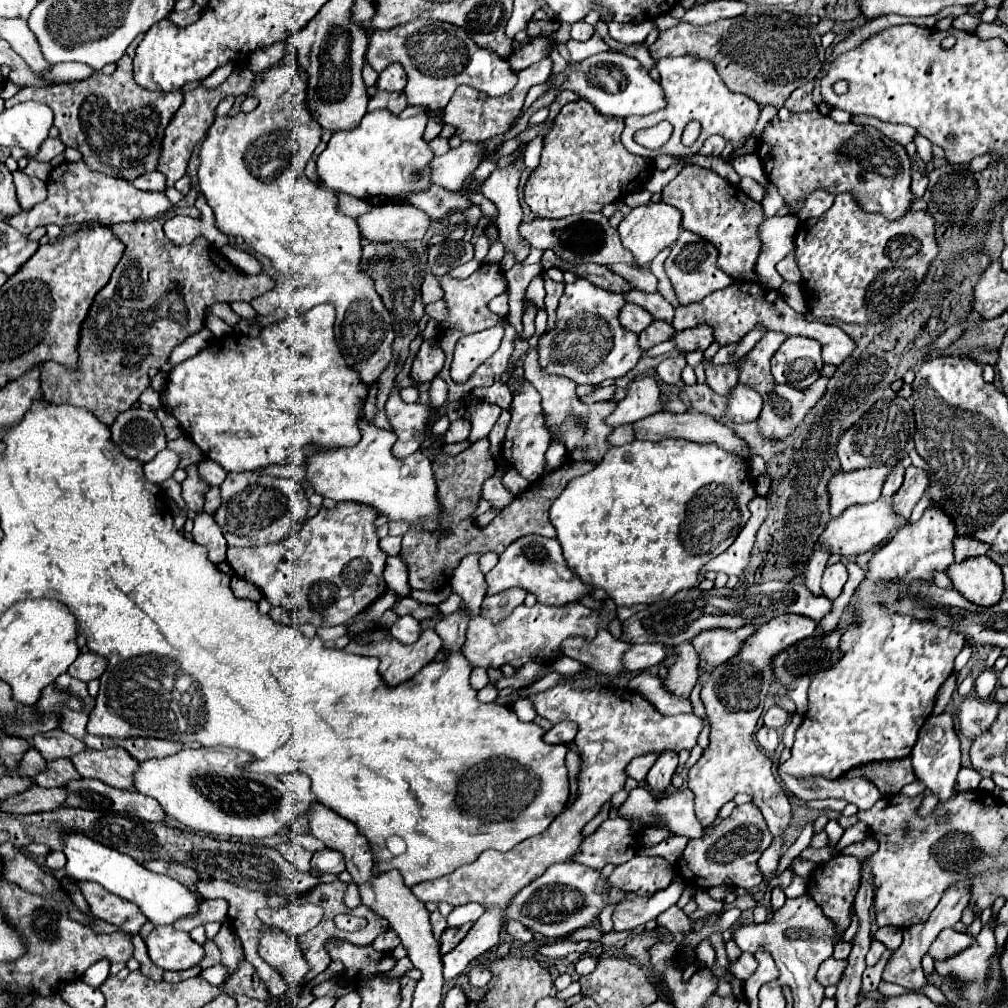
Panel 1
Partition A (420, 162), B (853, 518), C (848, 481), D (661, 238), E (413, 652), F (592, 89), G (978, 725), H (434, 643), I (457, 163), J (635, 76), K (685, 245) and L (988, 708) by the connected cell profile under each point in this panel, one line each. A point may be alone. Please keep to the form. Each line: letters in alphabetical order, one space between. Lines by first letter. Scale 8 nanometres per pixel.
A
B
C
D
E H
F J
G L
I
K

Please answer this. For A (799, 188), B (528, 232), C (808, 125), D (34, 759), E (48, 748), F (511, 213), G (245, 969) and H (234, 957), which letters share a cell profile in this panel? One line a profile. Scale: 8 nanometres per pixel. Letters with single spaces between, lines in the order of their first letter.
A C
B
D
E
F
G
H

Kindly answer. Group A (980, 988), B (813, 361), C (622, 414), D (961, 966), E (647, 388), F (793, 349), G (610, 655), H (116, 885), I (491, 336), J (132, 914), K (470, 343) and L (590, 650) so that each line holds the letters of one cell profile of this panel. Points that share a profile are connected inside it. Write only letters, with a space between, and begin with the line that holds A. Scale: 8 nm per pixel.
A D
B F
C E
G L
H
I K
J

